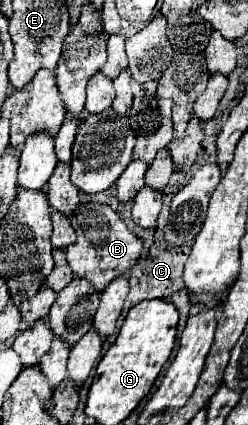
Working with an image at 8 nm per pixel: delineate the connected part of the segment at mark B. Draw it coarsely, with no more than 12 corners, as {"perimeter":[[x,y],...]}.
{"perimeter":[[80,200],[66,248],[102,292],[140,260],[142,240],[106,204]]}

